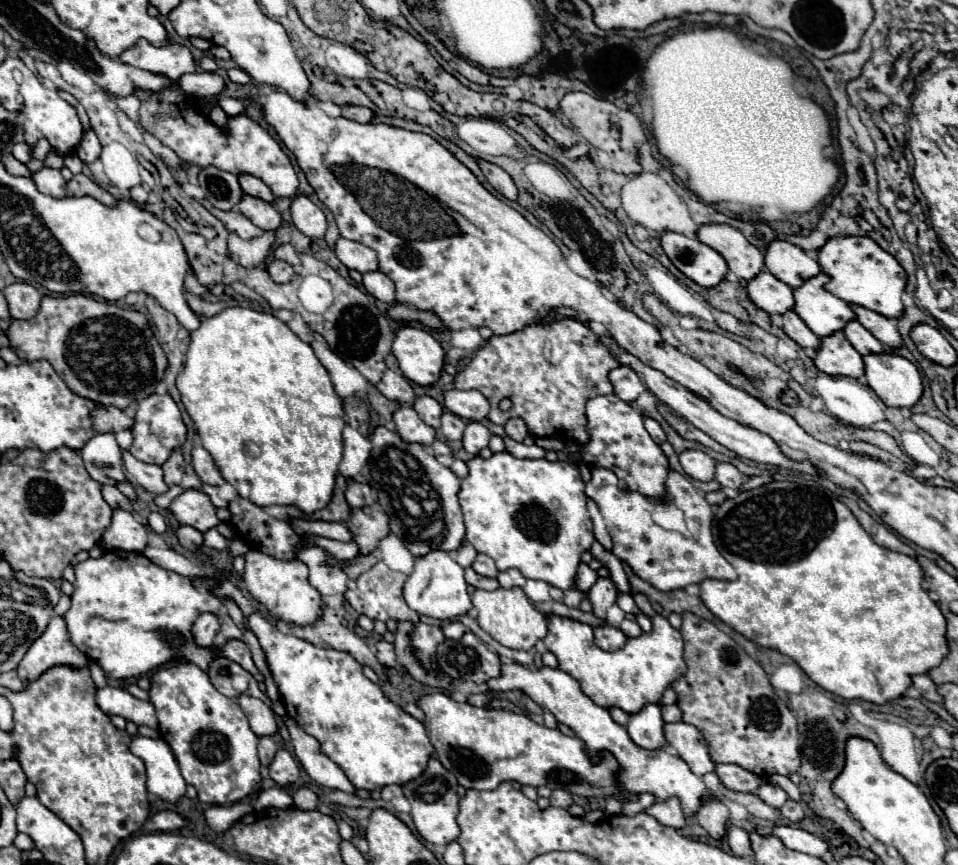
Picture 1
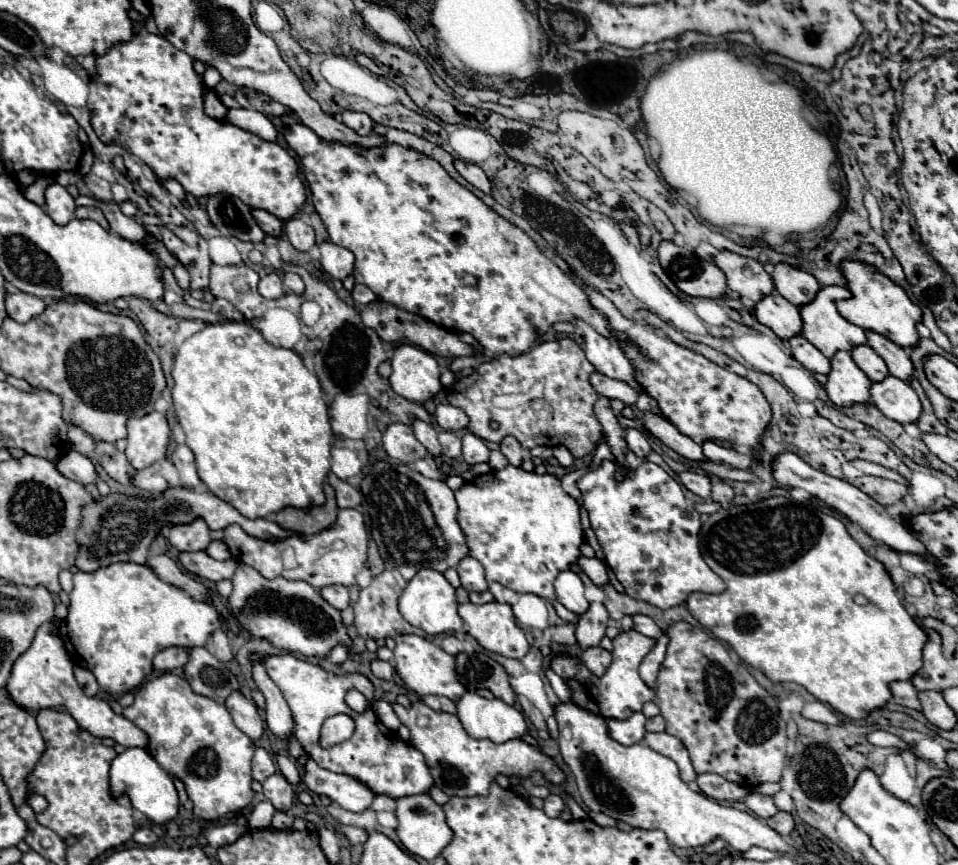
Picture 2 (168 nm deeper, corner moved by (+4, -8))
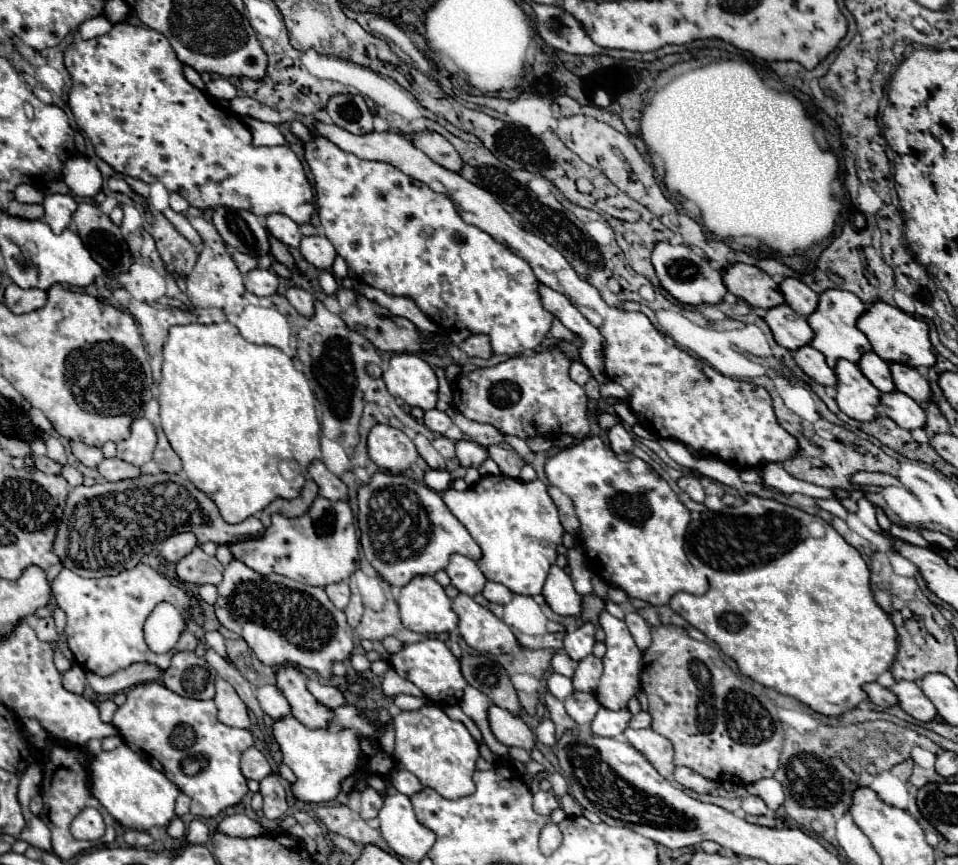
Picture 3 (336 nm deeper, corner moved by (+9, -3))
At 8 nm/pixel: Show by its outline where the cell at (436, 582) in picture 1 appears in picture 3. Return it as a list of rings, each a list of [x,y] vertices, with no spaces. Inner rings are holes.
[[[417,575],[401,587],[399,617],[401,623],[415,633],[451,633],[457,629],[457,615],[451,611],[451,599],[431,575]]]

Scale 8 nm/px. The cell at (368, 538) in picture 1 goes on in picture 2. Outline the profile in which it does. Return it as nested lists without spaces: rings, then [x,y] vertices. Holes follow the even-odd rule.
[[[338,510],[336,522],[320,530],[312,536],[304,534],[292,534],[284,540],[268,542],[248,536],[240,526],[228,526],[224,530],[224,542],[232,554],[234,560],[244,562],[252,568],[256,568],[264,578],[276,578],[284,576],[286,580],[304,580],[312,584],[314,588],[324,586],[354,586],[358,572],[366,566],[368,551],[368,528],[364,524],[364,518],[358,510]]]

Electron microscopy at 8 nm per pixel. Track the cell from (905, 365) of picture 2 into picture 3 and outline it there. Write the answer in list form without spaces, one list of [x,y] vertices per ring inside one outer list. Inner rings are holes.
[[[889,361],[889,369],[893,375],[893,383],[899,391],[911,395],[917,403],[927,403],[931,401],[931,389],[927,379],[911,365]]]

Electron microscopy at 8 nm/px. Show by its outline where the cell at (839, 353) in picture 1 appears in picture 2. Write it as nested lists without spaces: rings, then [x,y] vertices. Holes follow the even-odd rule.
[[[838,352],[832,360],[828,384],[824,386],[830,400],[840,408],[870,402],[870,378],[856,366],[850,352]]]

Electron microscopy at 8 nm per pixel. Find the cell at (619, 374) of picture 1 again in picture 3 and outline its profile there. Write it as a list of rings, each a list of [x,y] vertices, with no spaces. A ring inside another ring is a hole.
[[[575,361],[575,363],[571,365],[569,375],[571,375],[571,379],[573,379],[575,383],[579,383],[579,385],[585,385],[585,383],[591,379],[591,371],[589,371],[581,361]]]

